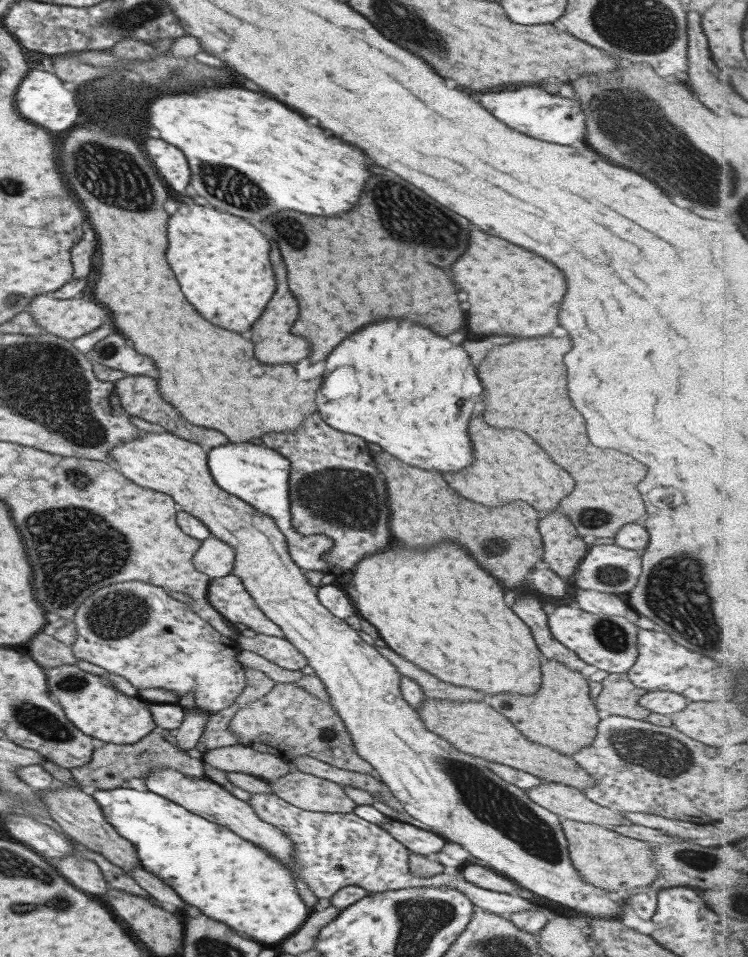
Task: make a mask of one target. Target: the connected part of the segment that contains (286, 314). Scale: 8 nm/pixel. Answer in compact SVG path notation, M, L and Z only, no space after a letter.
M274 244L272 250L270 250L270 262L272 262L272 268L276 272L276 282L278 282L278 288L274 292L274 298L268 302L264 314L258 318L258 322L252 326L252 342L254 342L254 352L256 352L256 358L264 364L270 364L270 362L298 362L302 358L308 358L310 354L310 344L308 340L304 338L298 338L294 334L290 334L290 328L292 324L296 322L298 318L298 302L296 298L290 294L290 288L288 288L288 272L286 272L286 266L282 262L282 256L280 256L280 250L278 246Z

